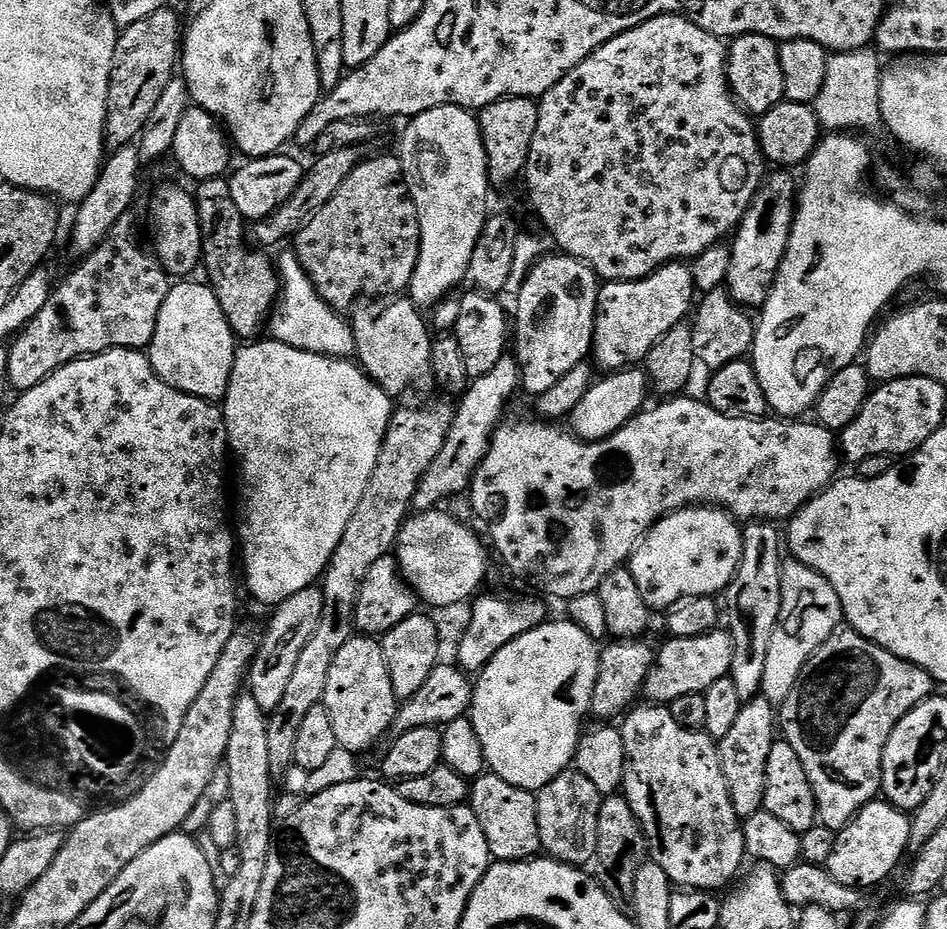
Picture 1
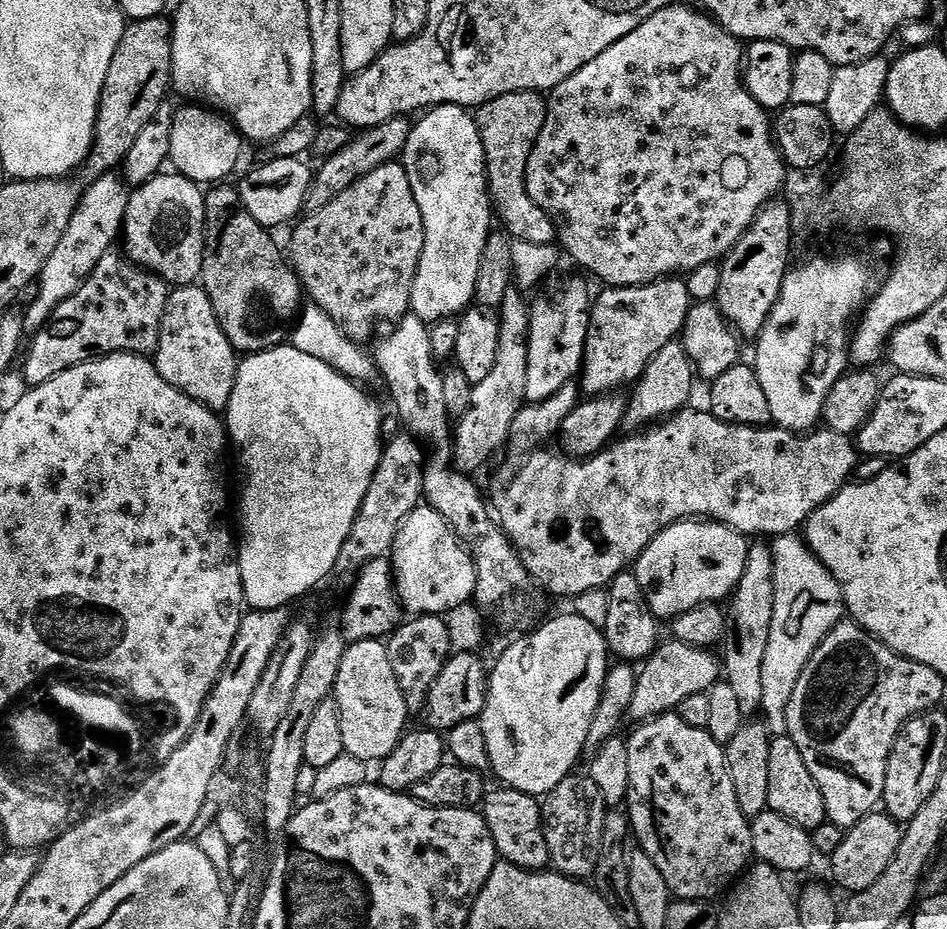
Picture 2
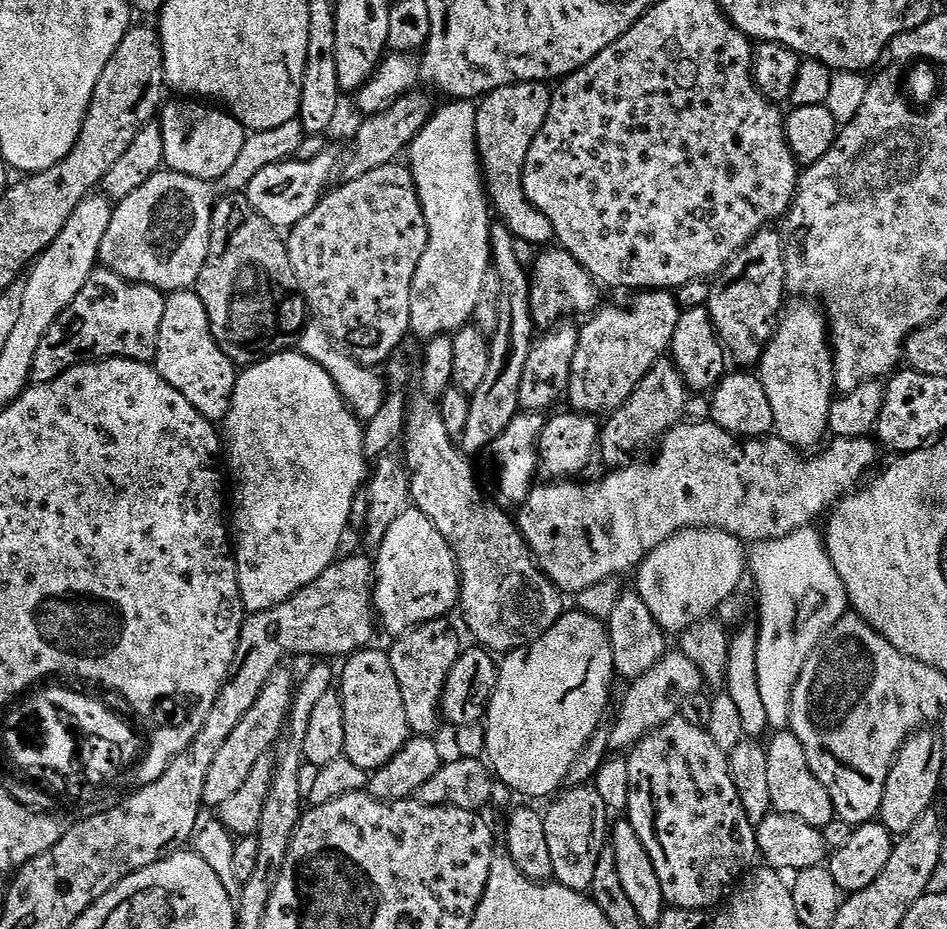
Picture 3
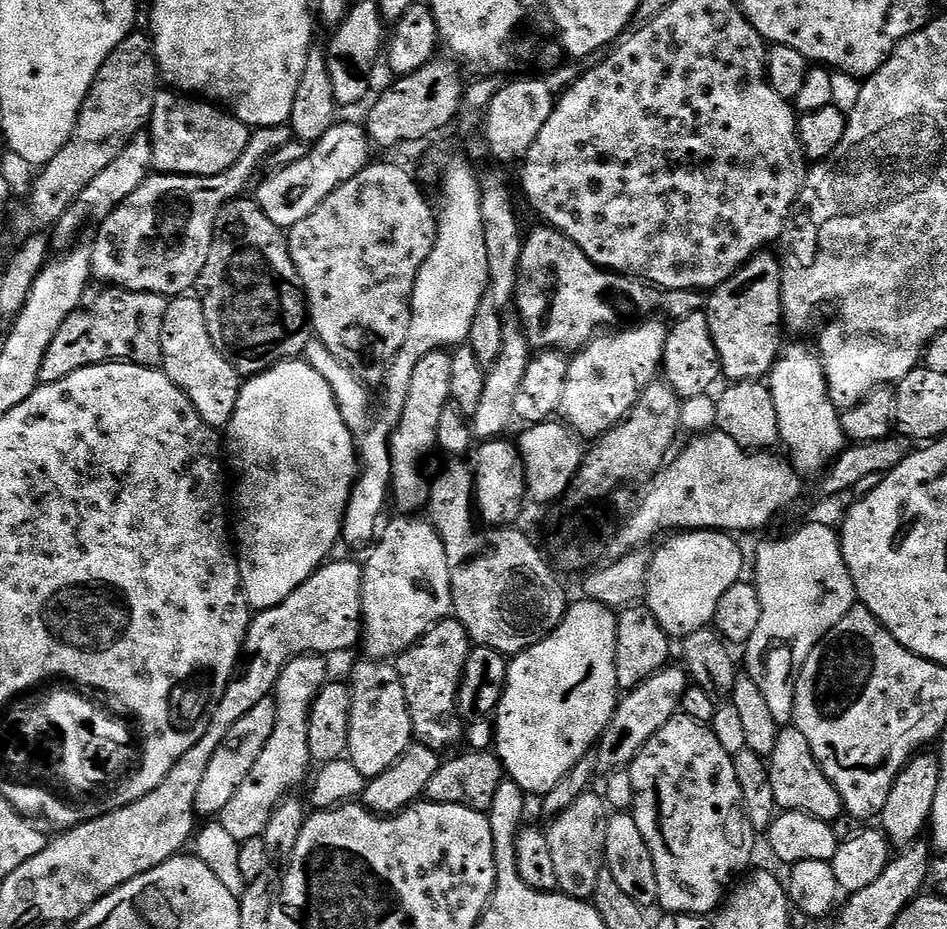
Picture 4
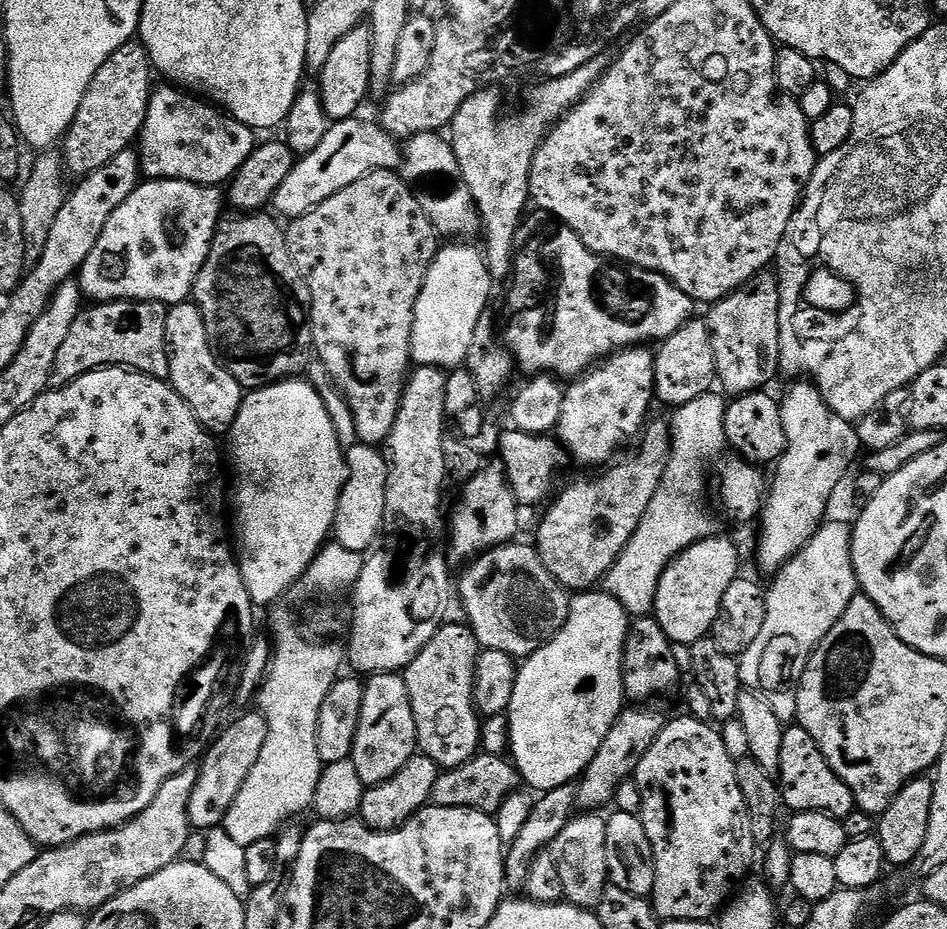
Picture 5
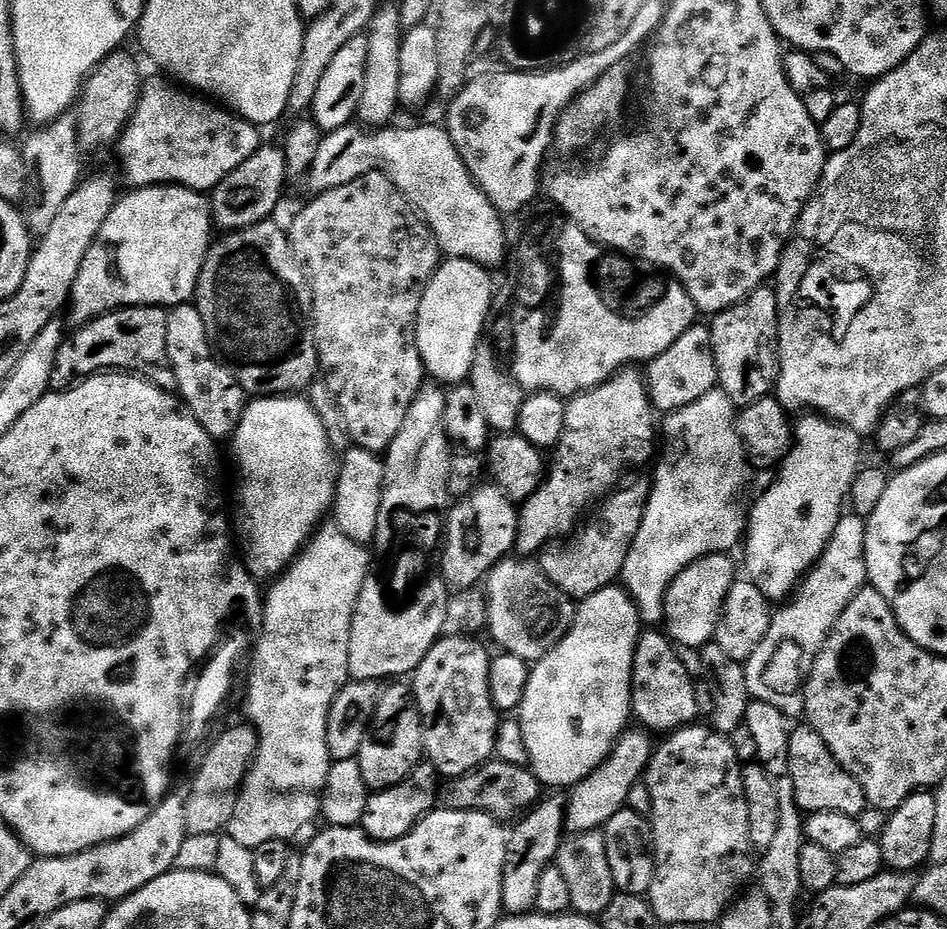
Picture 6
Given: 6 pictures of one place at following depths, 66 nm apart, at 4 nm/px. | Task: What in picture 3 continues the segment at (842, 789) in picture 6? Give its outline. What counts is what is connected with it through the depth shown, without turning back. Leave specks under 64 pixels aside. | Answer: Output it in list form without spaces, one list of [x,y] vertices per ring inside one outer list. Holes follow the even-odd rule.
[[[791,730],[773,731],[771,736],[772,741],[766,744],[766,763],[772,808],[782,814],[802,818],[802,822],[810,822],[810,826],[815,828],[825,828],[836,819],[834,802],[830,802],[826,786],[814,778],[814,770],[810,770],[810,762],[806,762],[806,750],[802,750],[802,742],[798,742]]]

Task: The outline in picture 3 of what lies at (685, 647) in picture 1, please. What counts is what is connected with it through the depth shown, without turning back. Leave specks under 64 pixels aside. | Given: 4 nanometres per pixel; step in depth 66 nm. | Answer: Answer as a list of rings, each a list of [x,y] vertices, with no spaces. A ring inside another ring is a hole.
[[[679,650],[665,652],[661,660],[650,666],[650,670],[646,670],[646,674],[642,674],[627,685],[628,693],[625,694],[624,701],[616,712],[616,721],[608,728],[609,749],[631,750],[646,733],[653,732],[655,728],[661,728],[666,722],[677,719],[681,715],[680,707],[700,687],[704,688],[705,684],[698,666],[690,662],[685,652]]]

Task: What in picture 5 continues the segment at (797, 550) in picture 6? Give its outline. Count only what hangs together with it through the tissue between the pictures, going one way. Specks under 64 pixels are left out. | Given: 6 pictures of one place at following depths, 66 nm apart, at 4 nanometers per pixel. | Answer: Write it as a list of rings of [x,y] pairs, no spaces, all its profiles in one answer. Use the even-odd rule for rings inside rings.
[[[796,382],[792,389],[780,400],[782,410],[782,426],[786,426],[786,442],[788,448],[782,458],[774,465],[776,477],[771,477],[770,491],[762,505],[762,515],[759,517],[760,549],[756,556],[760,559],[760,568],[768,574],[775,574],[788,560],[796,555],[807,543],[814,538],[816,532],[824,524],[828,515],[828,499],[836,492],[836,487],[844,480],[848,467],[856,460],[856,455],[862,452],[860,439],[856,433],[856,424],[851,420],[844,420],[822,398],[816,385],[811,382]]]

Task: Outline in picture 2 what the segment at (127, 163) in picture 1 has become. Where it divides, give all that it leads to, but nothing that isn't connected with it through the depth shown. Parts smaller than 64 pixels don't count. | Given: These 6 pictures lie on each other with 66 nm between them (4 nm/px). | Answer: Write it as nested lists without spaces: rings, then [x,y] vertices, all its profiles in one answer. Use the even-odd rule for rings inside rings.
[[[112,172],[100,176],[99,179],[91,181],[81,193],[70,224],[37,276],[36,296],[27,310],[24,310],[25,329],[35,330],[42,327],[52,316],[53,310],[77,292],[80,282],[88,277],[98,261],[111,251],[114,238],[117,239],[123,229],[130,195],[125,183],[115,176],[117,175]]]

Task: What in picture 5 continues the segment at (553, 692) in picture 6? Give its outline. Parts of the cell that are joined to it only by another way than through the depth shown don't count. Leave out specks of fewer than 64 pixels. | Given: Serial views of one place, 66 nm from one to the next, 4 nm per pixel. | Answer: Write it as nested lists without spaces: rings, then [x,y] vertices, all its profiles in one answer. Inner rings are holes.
[[[603,590],[577,591],[569,602],[569,617],[566,618],[562,630],[558,630],[558,634],[554,634],[554,638],[550,642],[546,642],[533,656],[527,657],[519,665],[514,682],[514,698],[510,698],[506,721],[508,720],[508,744],[512,747],[510,759],[516,765],[516,769],[520,771],[521,781],[529,789],[543,794],[563,784],[579,781],[590,766],[590,762],[594,762],[594,754],[598,754],[598,746],[602,746],[606,734],[610,734],[610,730],[616,724],[616,719],[620,717],[626,707],[624,683],[622,682],[622,662],[624,661],[624,647],[628,637],[629,623],[630,617],[622,606],[622,602],[618,602],[618,598],[614,598],[609,592]]]

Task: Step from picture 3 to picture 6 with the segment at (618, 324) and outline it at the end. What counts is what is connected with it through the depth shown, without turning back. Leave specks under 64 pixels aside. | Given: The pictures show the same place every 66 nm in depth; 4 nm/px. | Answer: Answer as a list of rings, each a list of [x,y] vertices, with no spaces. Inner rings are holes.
[[[639,371],[617,372],[606,383],[598,385],[597,388],[591,388],[589,392],[573,396],[567,401],[566,430],[558,449],[561,460],[553,468],[551,465],[546,479],[537,491],[522,504],[518,512],[520,525],[516,531],[515,551],[521,557],[535,557],[541,550],[547,549],[553,542],[559,541],[559,536],[567,537],[581,523],[580,515],[588,507],[591,509],[593,506],[599,505],[625,479],[625,477],[623,478],[624,472],[630,471],[631,468],[640,468],[643,464],[650,463],[649,465],[651,465],[653,463],[658,452],[656,424],[658,416],[652,407],[652,400],[648,396],[645,377],[641,373],[639,376],[636,372]]]

